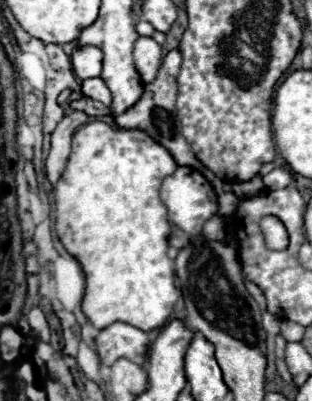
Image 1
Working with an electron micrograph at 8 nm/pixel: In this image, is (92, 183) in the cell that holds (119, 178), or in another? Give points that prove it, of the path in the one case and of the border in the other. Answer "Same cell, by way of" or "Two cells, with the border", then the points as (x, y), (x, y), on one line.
Same cell, by way of (105, 178)

